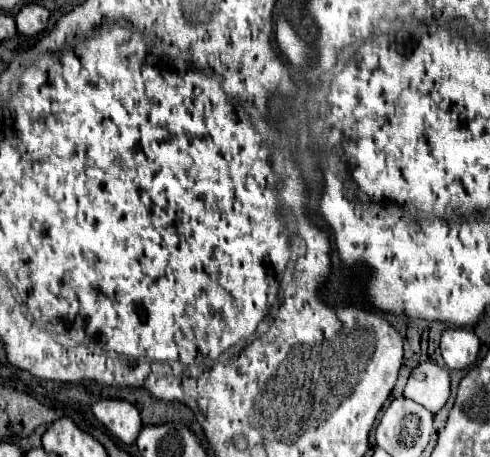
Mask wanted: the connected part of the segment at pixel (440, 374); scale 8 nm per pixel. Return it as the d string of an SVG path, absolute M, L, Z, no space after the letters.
M430 362L420 364L412 370L408 384L404 388L404 396L422 404L428 412L436 414L444 408L450 396L448 370Z

